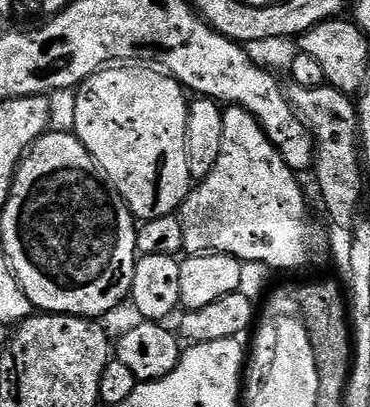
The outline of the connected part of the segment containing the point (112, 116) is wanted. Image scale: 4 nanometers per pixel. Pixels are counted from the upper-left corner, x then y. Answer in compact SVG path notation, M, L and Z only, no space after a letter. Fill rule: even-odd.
M108 66L94 72L74 89L75 128L73 134L94 158L98 171L109 181L110 187L121 197L136 221L142 222L178 213L183 199L191 193L193 181L187 157L188 93L183 85L155 68Z

